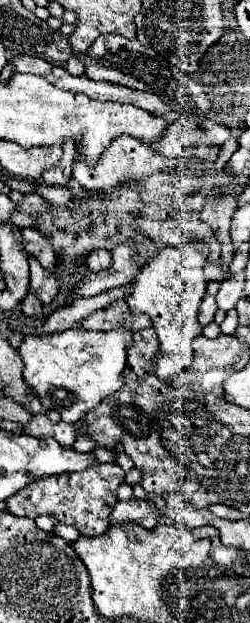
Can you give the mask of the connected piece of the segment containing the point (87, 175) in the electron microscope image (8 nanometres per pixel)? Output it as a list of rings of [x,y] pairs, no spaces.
[[[116,137],[116,141],[112,141],[112,145],[108,145],[108,149],[100,155],[100,161],[88,169],[88,163],[84,161],[84,157],[80,157],[80,149],[76,151],[76,165],[72,169],[72,177],[88,191],[106,191],[110,187],[120,185],[126,179],[132,179],[134,185],[142,187],[142,181],[156,169],[160,171],[168,171],[168,169],[178,169],[180,163],[176,159],[168,159],[160,153],[156,153],[152,147],[144,145],[142,141],[136,141],[134,137]]]

